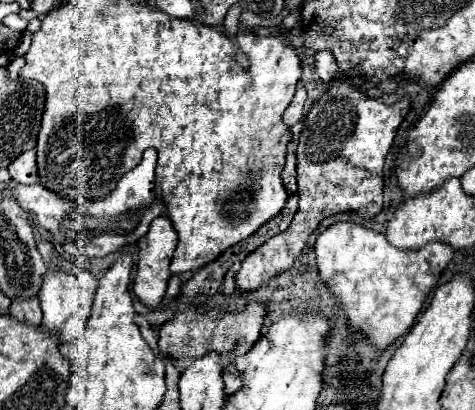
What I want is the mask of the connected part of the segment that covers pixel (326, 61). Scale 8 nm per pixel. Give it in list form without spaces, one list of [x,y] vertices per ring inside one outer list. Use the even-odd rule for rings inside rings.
[[[316,52],[314,54],[314,70],[322,82],[332,82],[336,76],[342,74],[330,52]]]

